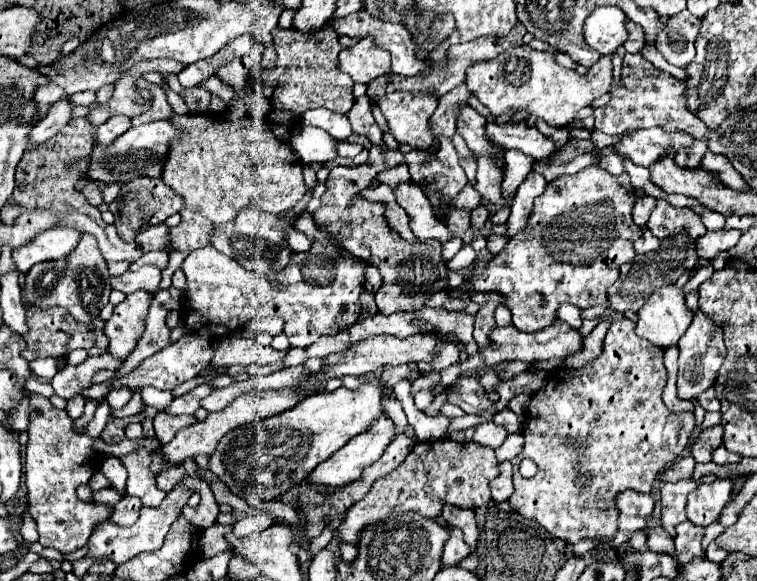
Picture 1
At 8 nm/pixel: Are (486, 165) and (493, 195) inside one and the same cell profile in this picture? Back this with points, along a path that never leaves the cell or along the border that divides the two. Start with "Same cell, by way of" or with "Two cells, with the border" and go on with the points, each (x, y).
Same cell, by way of (485, 192)

